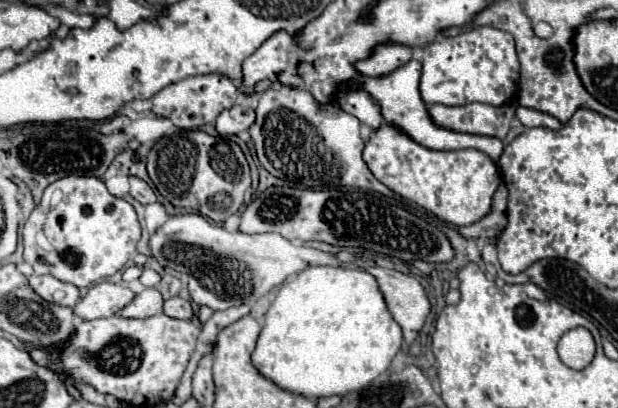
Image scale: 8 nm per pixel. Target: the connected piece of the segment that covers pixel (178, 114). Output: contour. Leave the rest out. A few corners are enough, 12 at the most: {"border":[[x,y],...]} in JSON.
{"border":[[222,73],[186,77],[152,97],[180,129],[212,123],[238,101]]}

